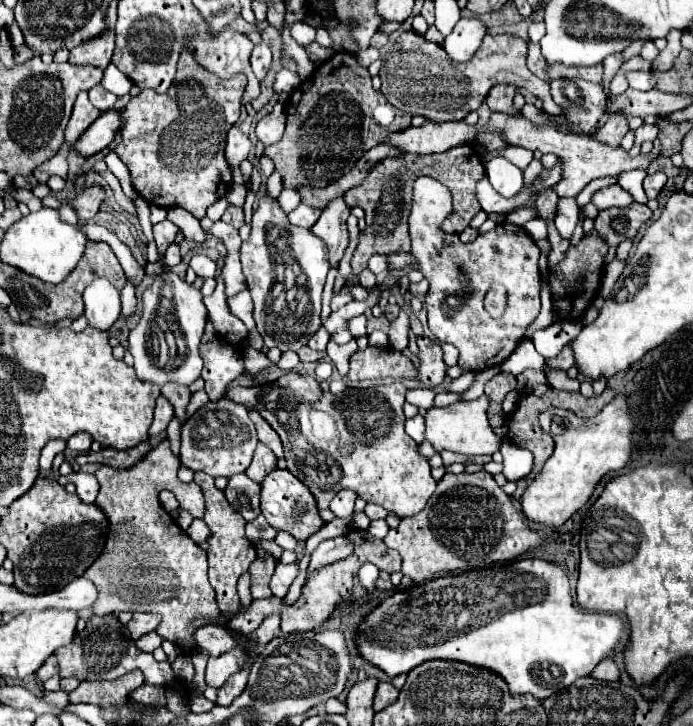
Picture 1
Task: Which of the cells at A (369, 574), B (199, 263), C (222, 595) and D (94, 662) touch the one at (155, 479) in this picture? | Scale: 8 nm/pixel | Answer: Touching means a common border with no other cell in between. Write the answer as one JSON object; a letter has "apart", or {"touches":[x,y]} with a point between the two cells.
{"A":"apart","B":"apart","C":{"touches":[210,582]},"D":{"touches":[105,614]}}

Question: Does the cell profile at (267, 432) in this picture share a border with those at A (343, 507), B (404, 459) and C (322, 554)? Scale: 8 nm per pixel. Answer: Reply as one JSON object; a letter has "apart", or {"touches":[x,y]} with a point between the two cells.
{"A":"apart","B":{"touches":[273,429]},"C":"apart"}

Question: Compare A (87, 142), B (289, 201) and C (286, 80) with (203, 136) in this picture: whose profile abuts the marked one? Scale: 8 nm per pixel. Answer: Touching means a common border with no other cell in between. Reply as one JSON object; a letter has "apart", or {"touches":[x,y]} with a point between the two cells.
{"A":{"touches":[120,121]},"B":"apart","C":"apart"}

